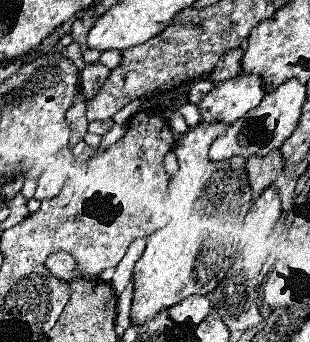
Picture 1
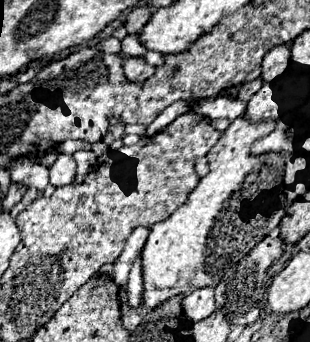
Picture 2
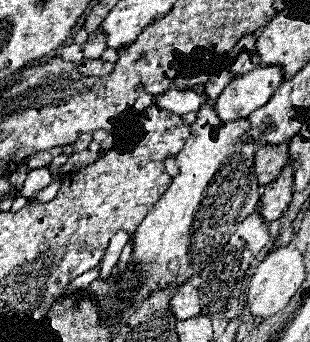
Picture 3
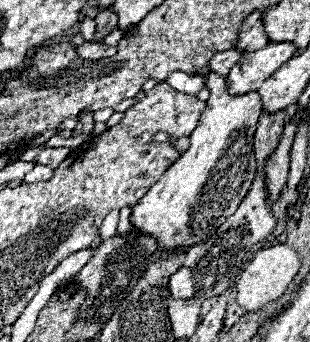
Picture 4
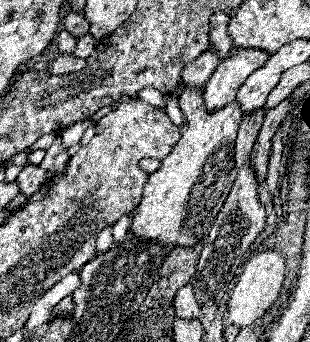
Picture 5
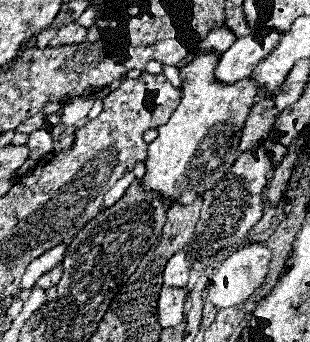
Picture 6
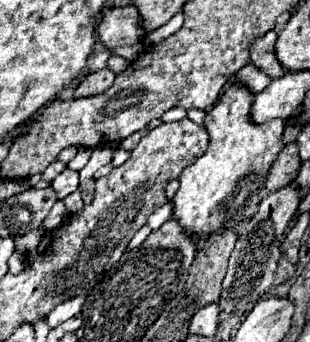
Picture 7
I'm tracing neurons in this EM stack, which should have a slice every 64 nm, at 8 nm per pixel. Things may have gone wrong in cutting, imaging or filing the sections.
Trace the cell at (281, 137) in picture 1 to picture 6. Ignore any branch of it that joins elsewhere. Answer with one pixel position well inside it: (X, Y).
(306, 37)

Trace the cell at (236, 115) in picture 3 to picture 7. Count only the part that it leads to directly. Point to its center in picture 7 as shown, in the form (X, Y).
(283, 95)

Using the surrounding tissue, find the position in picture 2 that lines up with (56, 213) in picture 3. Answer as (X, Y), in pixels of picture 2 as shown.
(78, 203)

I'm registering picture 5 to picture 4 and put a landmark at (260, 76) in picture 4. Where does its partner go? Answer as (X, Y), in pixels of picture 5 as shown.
(233, 89)

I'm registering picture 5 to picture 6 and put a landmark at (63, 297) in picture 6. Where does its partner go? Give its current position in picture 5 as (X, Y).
(70, 326)

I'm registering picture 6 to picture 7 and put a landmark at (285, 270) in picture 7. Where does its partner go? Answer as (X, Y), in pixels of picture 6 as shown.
(260, 226)

